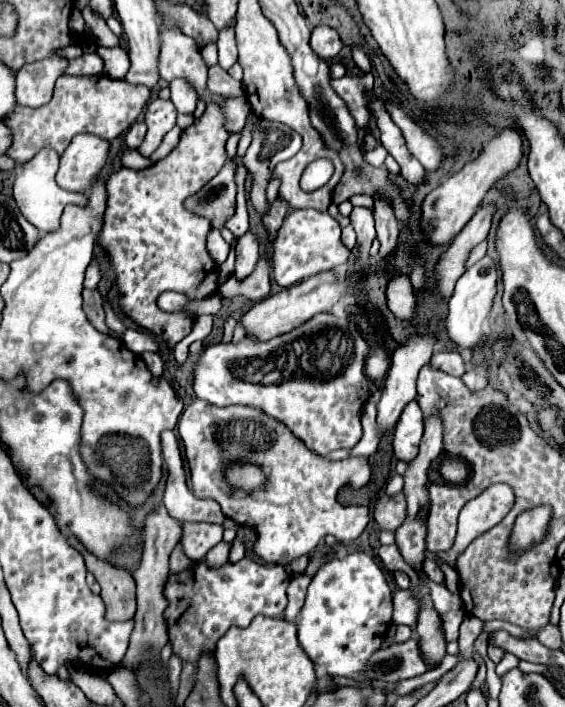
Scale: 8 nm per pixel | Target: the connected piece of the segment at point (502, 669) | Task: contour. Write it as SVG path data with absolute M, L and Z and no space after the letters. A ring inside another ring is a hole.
M505 653L505 657L501 659L501 663L495 667L495 671L497 671L497 675L499 675L499 677L503 677L507 671L515 669L515 667L517 667L517 663L519 663L519 659L517 659L515 655L511 655L511 653Z

